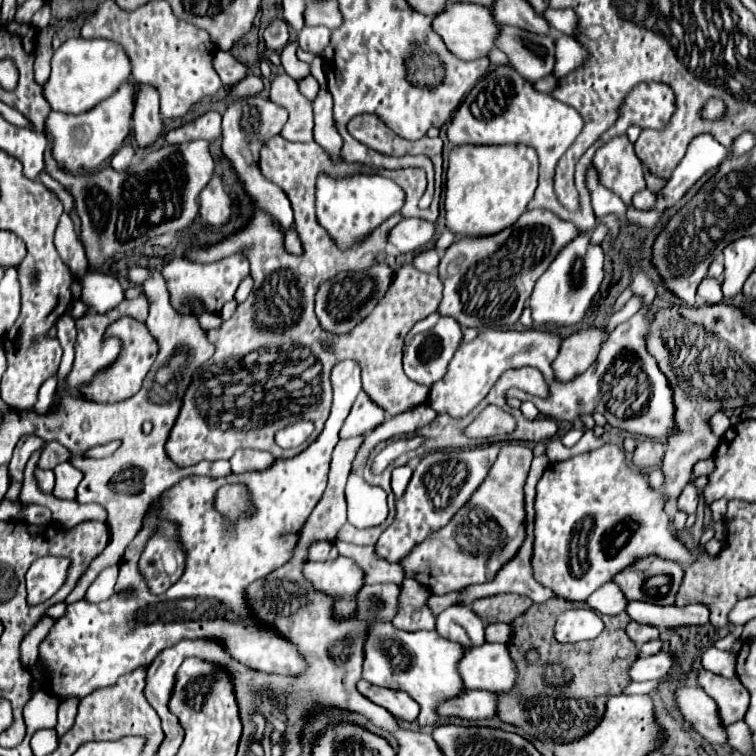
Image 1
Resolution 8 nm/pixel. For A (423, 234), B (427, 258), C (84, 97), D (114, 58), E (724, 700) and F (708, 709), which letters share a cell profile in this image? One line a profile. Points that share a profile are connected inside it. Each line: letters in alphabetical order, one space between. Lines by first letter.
A
B
C D
E
F

